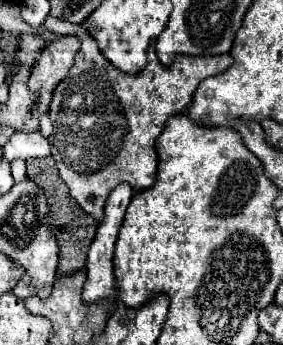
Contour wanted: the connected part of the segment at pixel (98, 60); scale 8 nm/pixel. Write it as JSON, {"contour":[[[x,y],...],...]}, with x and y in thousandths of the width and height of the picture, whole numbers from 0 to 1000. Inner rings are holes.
{"contour":[[[184,46],[159,58],[155,78],[194,99],[251,99],[283,104],[286,148],[272,154],[265,188],[244,200],[237,229],[208,241],[194,258],[173,339],[187,351],[187,391],[173,397],[180,443],[201,472],[216,519],[237,530],[251,571],[314,617],[336,641],[364,641],[364,600],[385,559],[420,530],[456,530],[470,554],[527,548],[555,513],[555,443],[548,443],[548,403],[576,380],[583,351],[604,333],[633,333],[661,316],[682,264],[696,246],[731,229],[739,217],[774,217],[816,194],[816,159],[760,159],[760,165],[661,165],[633,159],[604,194],[576,194],[541,148],[527,142],[527,183],[484,217],[420,212],[378,171],[343,148],[343,125],[307,107],[304,90],[269,70],[223,61]]]}

